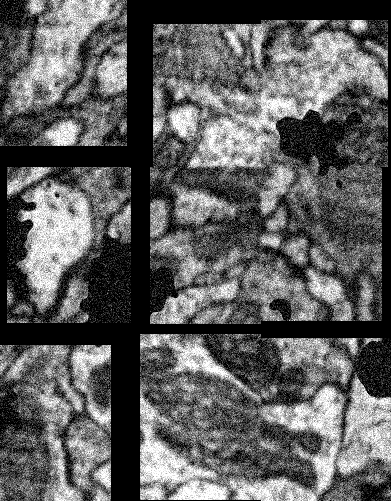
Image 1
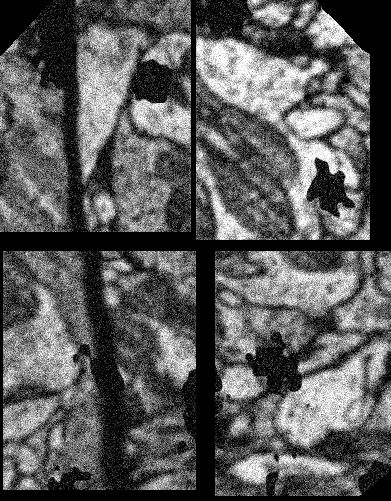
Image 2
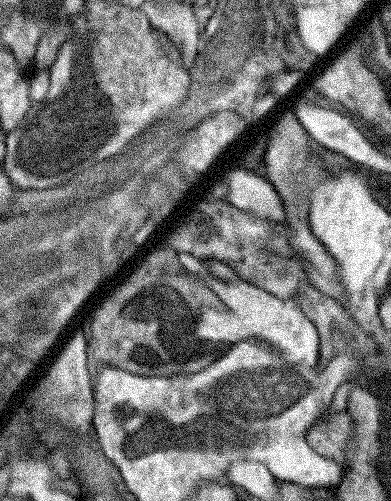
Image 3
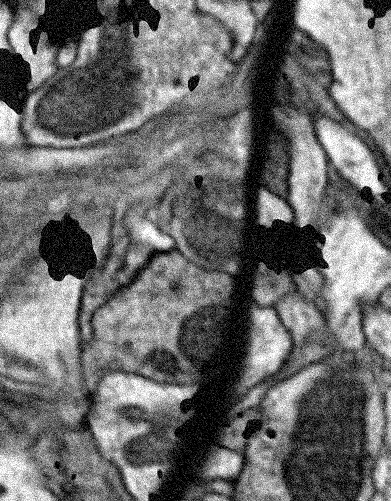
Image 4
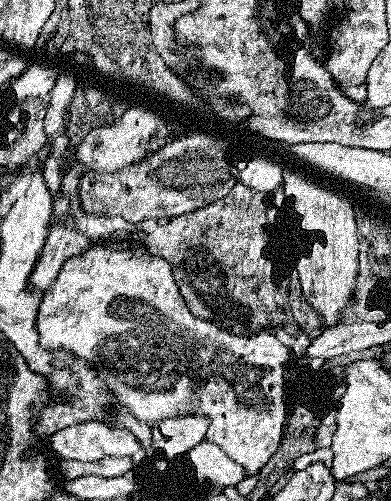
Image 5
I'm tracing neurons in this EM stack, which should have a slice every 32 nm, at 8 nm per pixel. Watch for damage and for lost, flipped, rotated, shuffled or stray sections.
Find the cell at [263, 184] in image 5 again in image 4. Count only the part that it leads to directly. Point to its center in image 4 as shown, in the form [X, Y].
[143, 231]

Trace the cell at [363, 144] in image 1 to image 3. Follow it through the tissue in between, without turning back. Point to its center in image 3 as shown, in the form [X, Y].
[115, 75]

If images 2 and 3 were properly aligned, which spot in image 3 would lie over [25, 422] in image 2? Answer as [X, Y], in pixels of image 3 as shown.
[184, 22]

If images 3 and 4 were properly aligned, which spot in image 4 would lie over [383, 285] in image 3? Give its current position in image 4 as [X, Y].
[371, 305]

